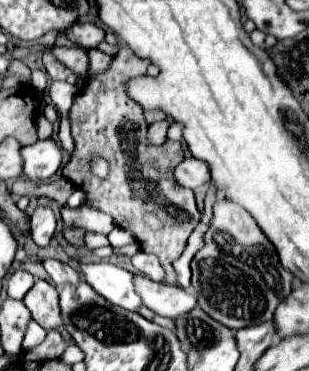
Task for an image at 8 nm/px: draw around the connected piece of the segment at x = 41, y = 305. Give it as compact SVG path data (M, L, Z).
M36 280L34 286L28 290L28 296L24 296L24 304L28 306L32 318L44 326L44 328L54 328L62 332L66 340L70 340L68 332L62 326L60 320L60 308L58 308L58 290L56 286L48 284L46 280Z

